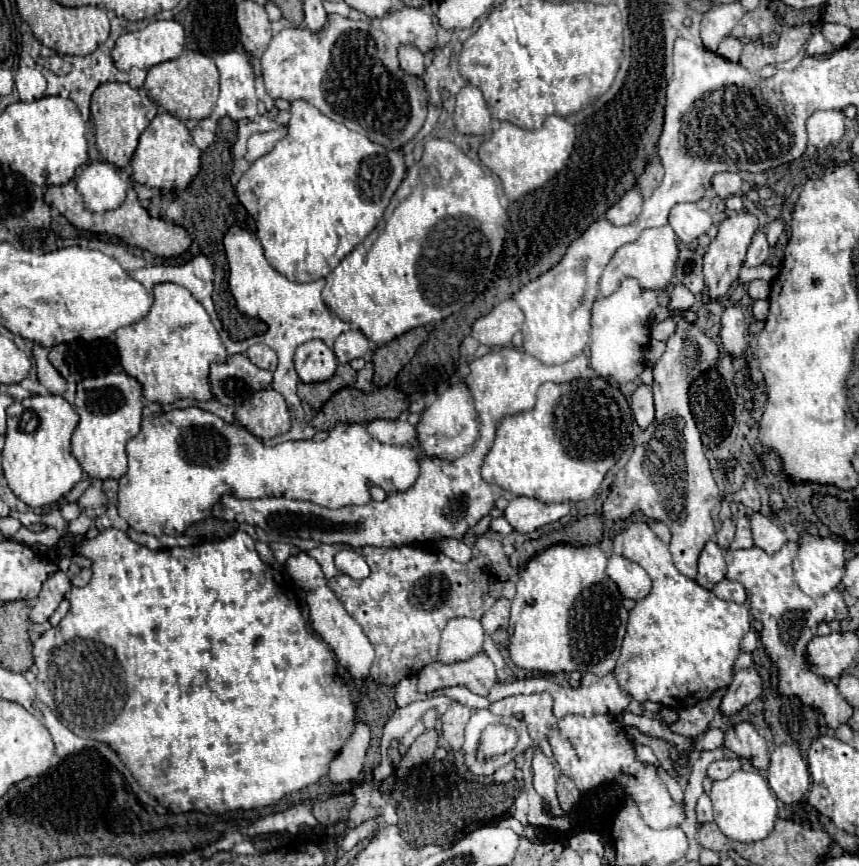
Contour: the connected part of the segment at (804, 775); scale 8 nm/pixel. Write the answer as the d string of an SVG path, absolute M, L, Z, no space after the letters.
M783 744L771 752L767 782L777 798L785 804L799 802L809 790L809 768L801 758L797 746Z

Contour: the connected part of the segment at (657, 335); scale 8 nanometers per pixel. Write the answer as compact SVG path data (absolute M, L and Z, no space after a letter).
M667 318L667 320L663 320L663 322L659 322L659 324L655 324L655 326L651 328L651 338L661 340L661 342L667 342L667 340L675 334L675 330L677 330L675 320Z

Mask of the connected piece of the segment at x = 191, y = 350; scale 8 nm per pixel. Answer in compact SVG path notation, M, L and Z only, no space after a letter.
M165 282L165 284L153 286L151 292L153 292L153 306L151 306L149 314L145 318L141 318L141 322L123 326L115 332L115 344L119 350L123 370L129 376L139 380L139 384L143 388L143 396L149 402L173 404L179 398L195 398L195 400L213 398L211 390L209 390L211 388L209 386L209 366L213 362L225 362L227 350L221 344L219 332L213 328L209 314L205 312L201 302L197 302L193 298L193 294L189 290L185 290L183 286Z

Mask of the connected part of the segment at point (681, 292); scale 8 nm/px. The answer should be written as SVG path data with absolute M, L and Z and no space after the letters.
M683 284L673 286L673 290L669 292L669 296L671 296L671 300L669 300L669 306L671 306L671 308L685 310L685 308L691 308L691 306L693 306L693 294L691 294L689 288L683 286Z

